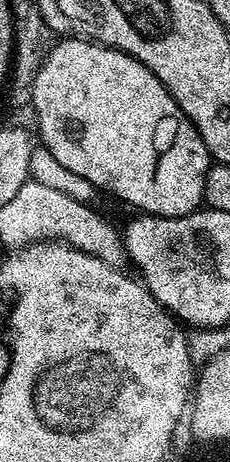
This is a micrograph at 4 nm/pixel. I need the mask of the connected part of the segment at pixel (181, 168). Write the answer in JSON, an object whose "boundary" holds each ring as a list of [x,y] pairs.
{"boundary":[[[74,37],[75,39],[63,39],[54,44],[51,50],[43,56],[43,63],[39,66],[39,72],[35,74],[33,81],[33,97],[31,107],[35,111],[35,119],[39,122],[39,135],[42,146],[47,148],[49,153],[57,161],[57,165],[65,165],[65,169],[77,173],[77,177],[85,177],[100,192],[108,191],[111,195],[116,195],[123,203],[128,203],[131,207],[140,207],[140,212],[149,215],[160,215],[162,219],[176,219],[182,215],[188,215],[200,210],[205,193],[205,181],[207,180],[207,170],[213,165],[211,152],[205,145],[202,134],[197,130],[195,124],[189,121],[185,113],[177,105],[176,99],[171,96],[171,92],[165,89],[165,85],[155,76],[154,71],[150,71],[141,61],[137,61],[132,55],[126,55],[124,51],[118,51],[112,47],[104,47],[102,43],[92,41],[87,37]]]}

